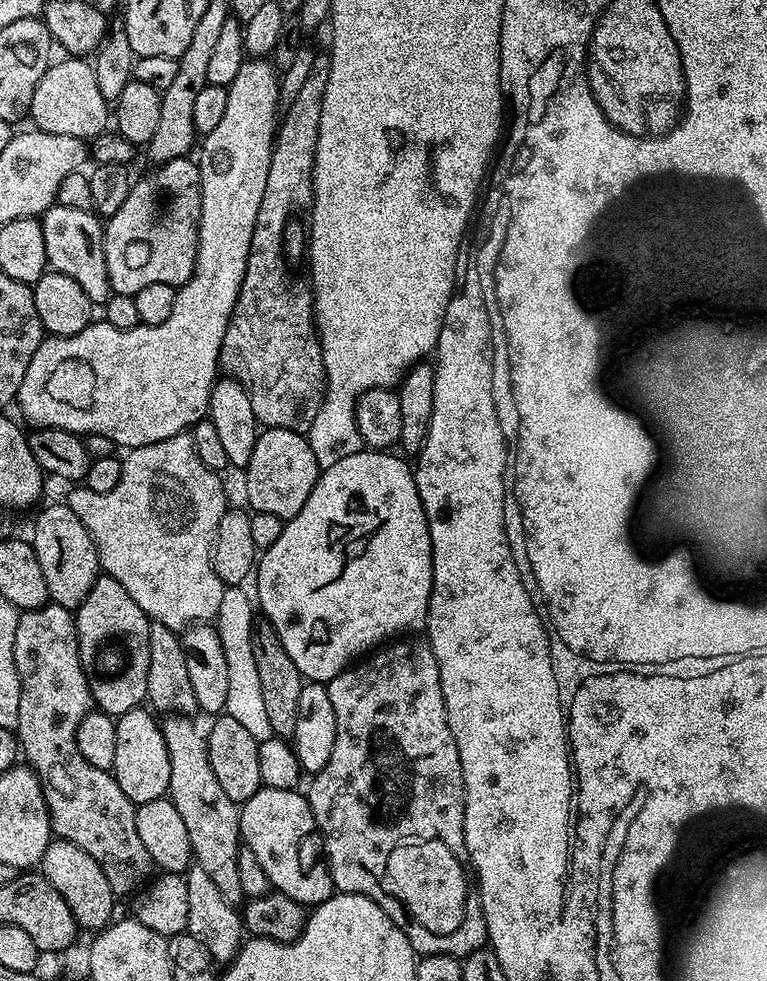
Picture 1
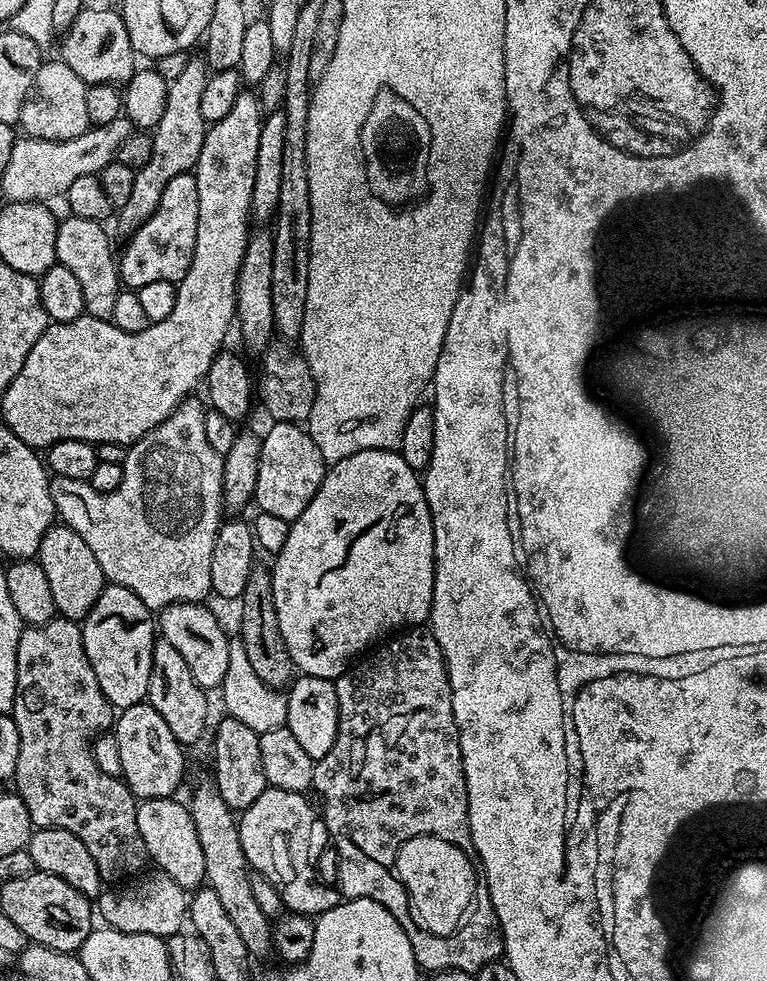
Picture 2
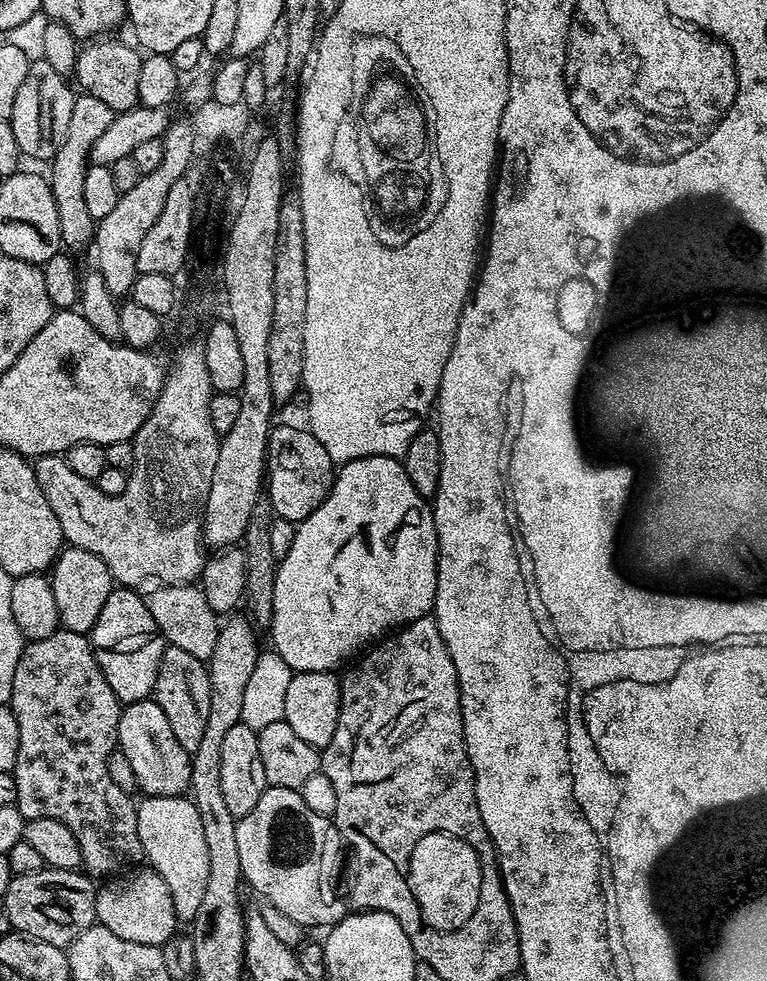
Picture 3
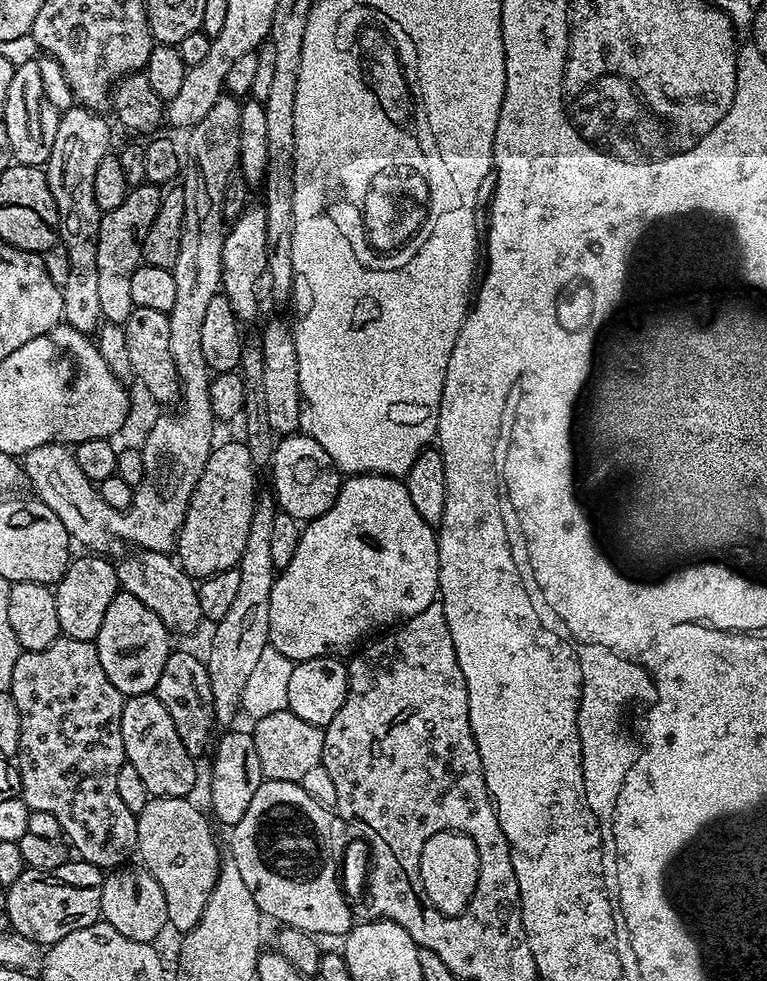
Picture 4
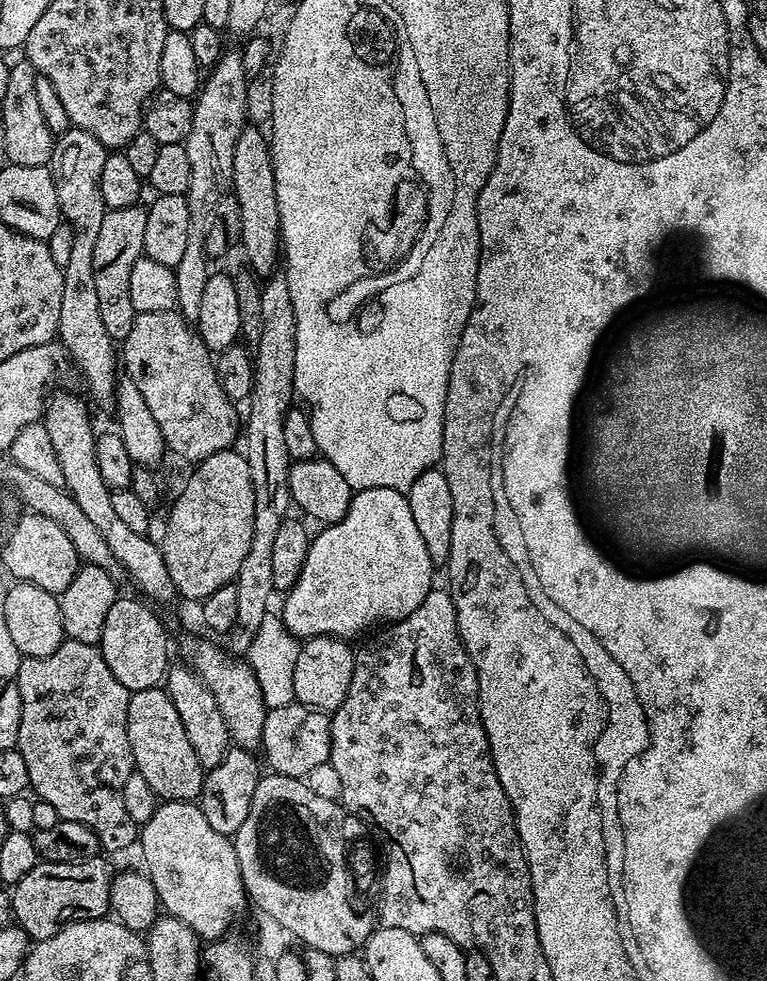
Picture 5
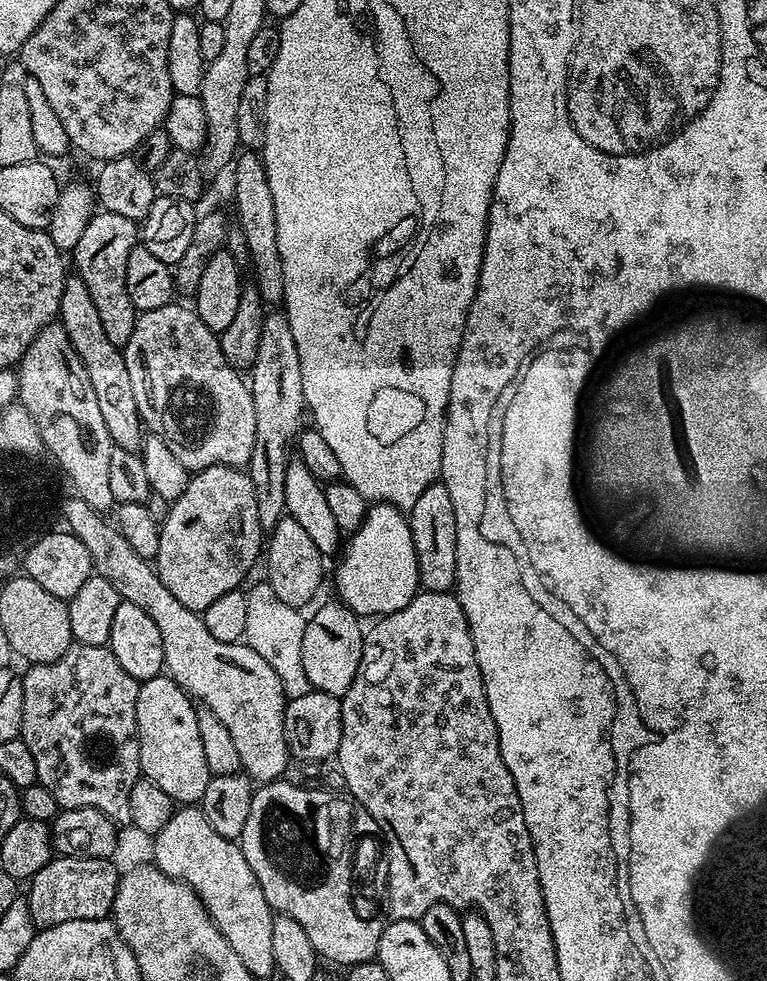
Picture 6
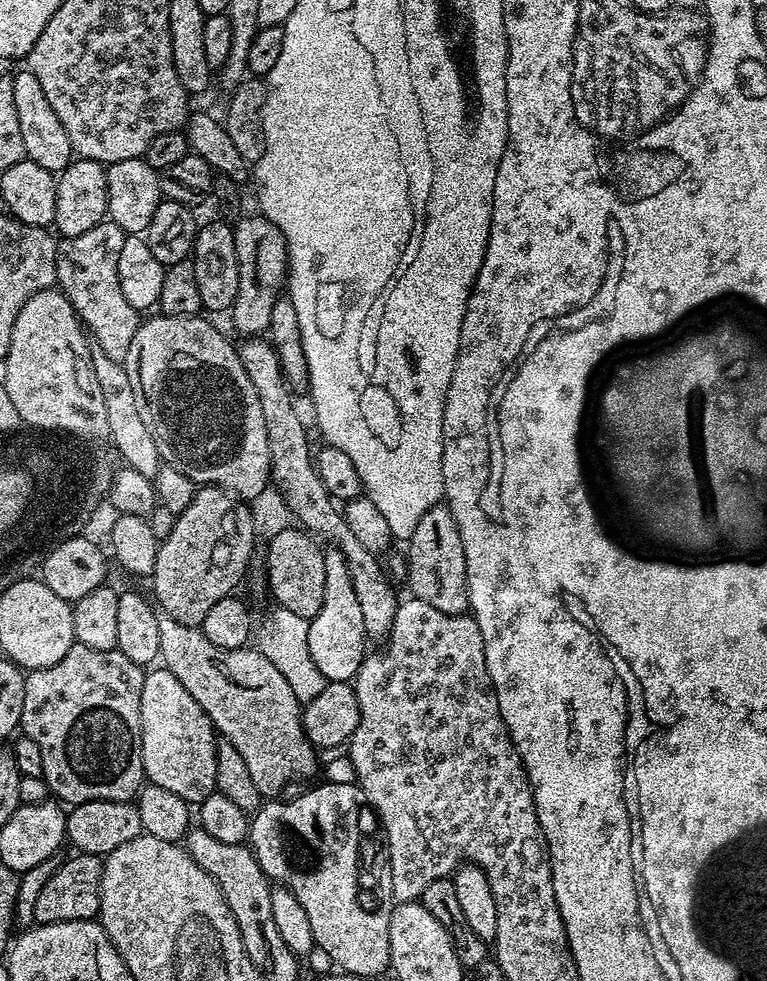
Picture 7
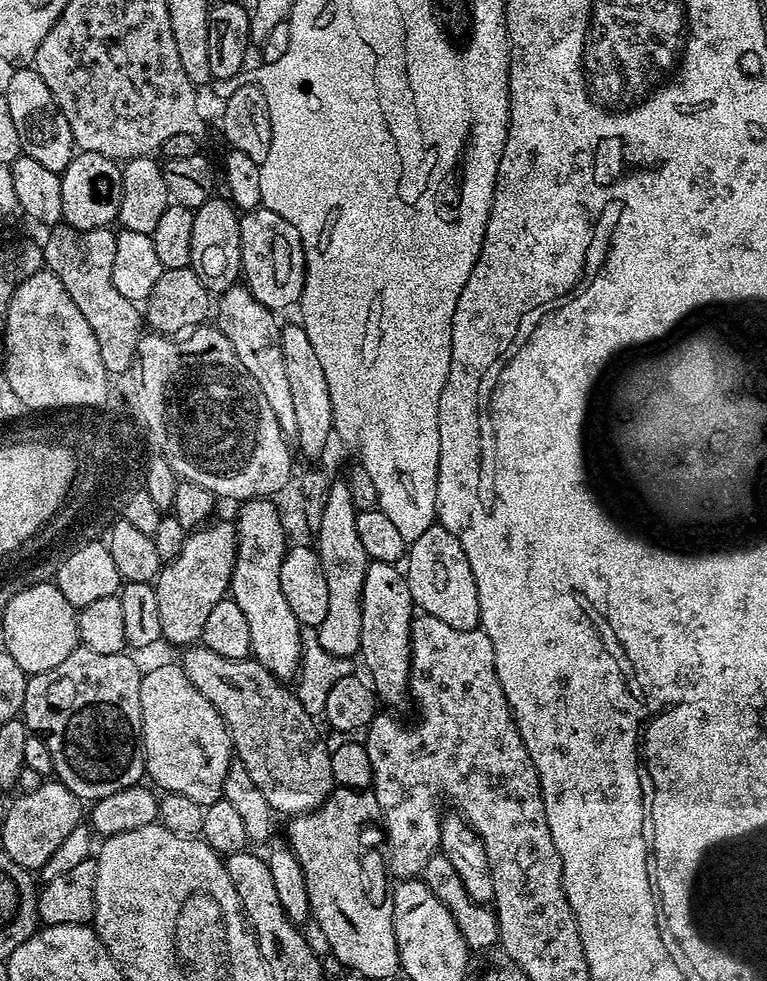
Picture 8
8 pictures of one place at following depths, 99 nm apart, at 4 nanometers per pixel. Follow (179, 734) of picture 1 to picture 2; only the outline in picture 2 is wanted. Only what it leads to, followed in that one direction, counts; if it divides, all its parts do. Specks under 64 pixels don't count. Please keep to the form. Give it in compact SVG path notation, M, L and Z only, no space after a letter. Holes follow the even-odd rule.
M211 783L200 784L193 790L190 811L194 818L194 830L198 830L202 859L206 862L204 878L207 887L212 888L214 894L218 894L218 899L222 901L226 914L230 914L230 922L234 922L238 935L242 937L242 942L246 942L249 957L256 958L256 956L266 955L267 952L271 953L274 948L272 943L274 924L269 916L262 914L254 893L250 891L252 875L248 867L248 859L242 850L242 838L237 817Z

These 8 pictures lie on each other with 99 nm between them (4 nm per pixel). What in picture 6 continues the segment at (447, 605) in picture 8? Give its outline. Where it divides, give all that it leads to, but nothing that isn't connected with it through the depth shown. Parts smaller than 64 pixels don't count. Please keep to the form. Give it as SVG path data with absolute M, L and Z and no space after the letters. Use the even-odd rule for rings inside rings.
M442 482L431 484L422 492L418 502L414 502L407 517L418 558L421 589L430 592L452 592L456 587L458 554L456 553L454 502L450 502L450 490L446 490Z

